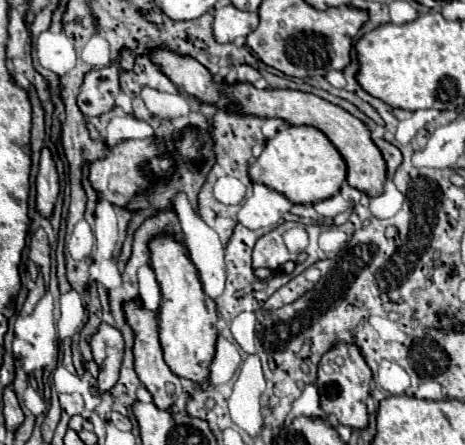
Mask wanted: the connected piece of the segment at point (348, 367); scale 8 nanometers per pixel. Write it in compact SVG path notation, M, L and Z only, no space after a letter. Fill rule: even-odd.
M336 344L326 352L320 360L318 366L318 390L320 390L320 406L326 414L334 414L340 424L346 424L350 428L364 428L368 424L368 412L366 412L366 398L370 394L370 380L372 380L372 370L366 364L360 348L356 344ZM342 356L344 366L334 366L334 358Z

